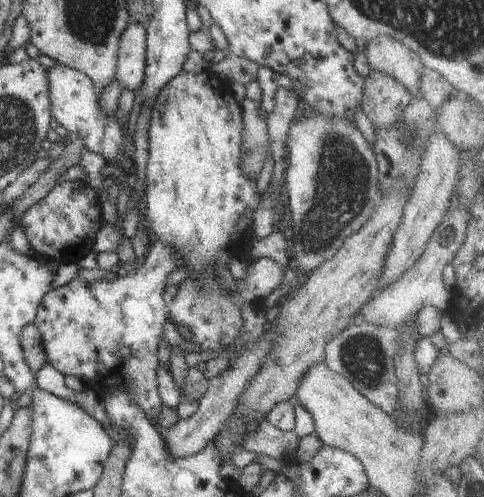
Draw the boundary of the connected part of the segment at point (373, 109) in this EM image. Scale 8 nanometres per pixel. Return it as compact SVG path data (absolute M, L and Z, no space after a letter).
M374 69L363 79L363 85L360 106L373 124L374 130L401 120L402 113L413 99L404 85Z

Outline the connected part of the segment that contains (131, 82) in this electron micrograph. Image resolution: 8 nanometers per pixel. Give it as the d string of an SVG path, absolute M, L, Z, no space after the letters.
M131 22L120 35L115 66L115 80L123 89L135 91L141 88L146 76L146 49L146 28L140 23Z

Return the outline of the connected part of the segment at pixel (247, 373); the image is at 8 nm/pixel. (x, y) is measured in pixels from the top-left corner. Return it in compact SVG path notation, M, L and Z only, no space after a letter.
M270 328L268 334L256 346L230 361L229 369L210 379L204 396L198 401L200 407L193 415L186 419L179 419L170 429L158 428L167 446L167 451L171 453L172 457L187 457L202 452L208 446L208 443L215 438L221 426L236 411L237 402L244 387L262 366L266 355L271 349L274 337L273 328Z

